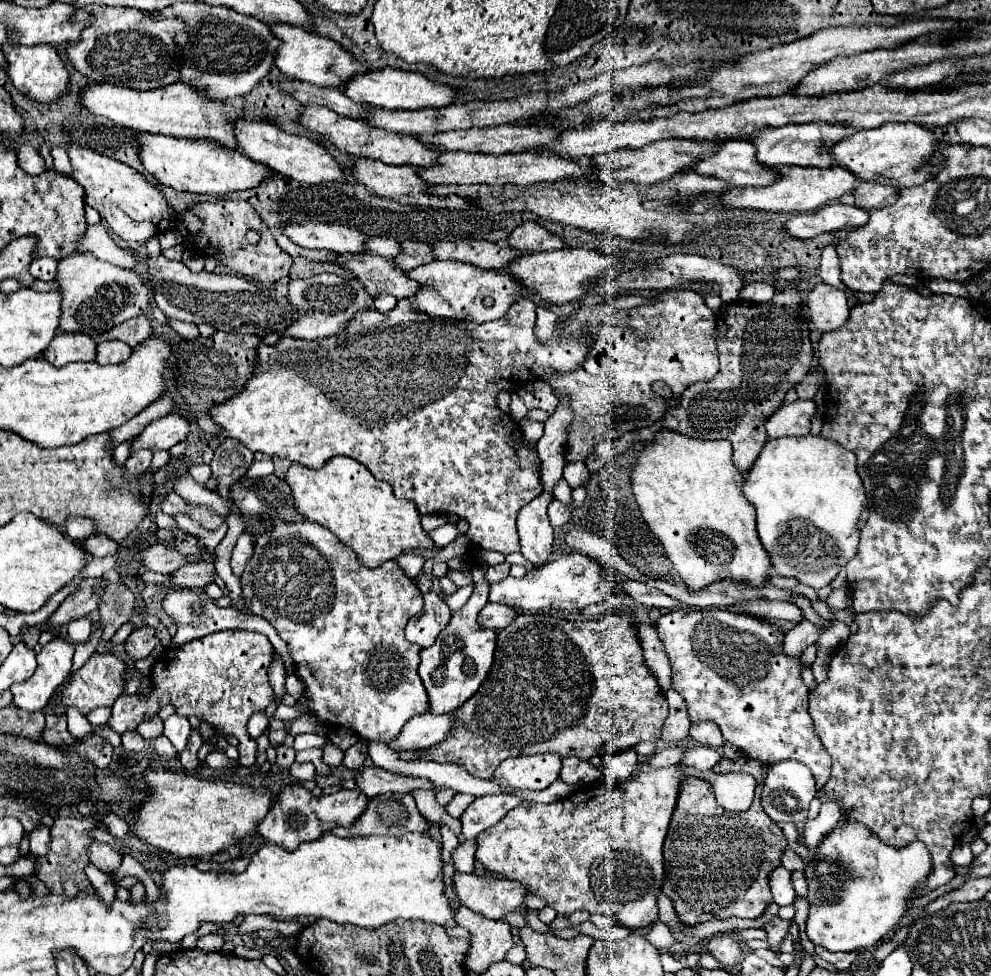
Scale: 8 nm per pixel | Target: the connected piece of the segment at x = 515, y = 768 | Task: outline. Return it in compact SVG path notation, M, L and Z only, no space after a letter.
M533 755L533 757L513 757L505 759L495 775L493 781L499 783L501 787L511 787L511 789L531 789L539 791L549 787L557 777L561 769L561 757L559 755Z

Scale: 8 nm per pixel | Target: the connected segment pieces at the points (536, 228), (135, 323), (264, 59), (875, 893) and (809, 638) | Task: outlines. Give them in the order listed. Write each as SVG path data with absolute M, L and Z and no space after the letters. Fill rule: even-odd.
M531 221L521 223L521 225L509 235L509 245L511 245L513 249L529 251L529 253L535 253L535 251L553 251L553 249L565 247L565 243L561 241L561 237L557 239L555 233L547 231L547 229L541 227L539 223L531 223Z
M141 315L141 317L133 317L125 323L113 327L105 335L101 335L97 339L97 343L105 341L105 339L121 339L121 341L129 343L131 347L135 347L137 343L141 343L141 339L145 339L149 335L151 335L151 319L147 315Z
M193 1L193 3L173 3L171 7L163 9L161 13L155 13L155 17L179 17L185 21L185 31L177 37L177 57L181 63L181 81L189 83L197 89L205 89L209 97L227 101L231 97L243 97L247 95L273 67L275 63L275 53L281 45L281 39L277 39L269 25L263 21L241 15L229 7L223 5L207 5L203 1Z
M841 819L839 825L823 839L819 847L813 849L813 857L807 863L805 875L809 883L809 917L807 917L807 939L813 945L821 945L827 951L857 951L873 947L879 943L905 915L905 903L913 897L913 889L927 877L931 869L931 855L921 841L913 841L905 847L889 847L877 835L873 835L865 825ZM821 883L843 883L833 889L833 899L823 899L825 889Z
M803 619L799 625L795 625L787 635L785 635L785 643L783 643L783 651L787 657L801 657L801 653L805 651L807 645L815 643L819 637L819 629L809 623L807 619Z

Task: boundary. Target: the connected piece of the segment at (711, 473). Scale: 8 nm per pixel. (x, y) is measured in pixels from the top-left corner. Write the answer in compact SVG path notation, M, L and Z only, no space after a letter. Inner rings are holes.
M663 431L639 457L631 473L633 493L653 535L665 547L667 557L673 559L675 569L689 589L705 589L721 579L733 579L747 583L753 589L761 589L769 581L771 557L765 553L761 539L755 531L755 507L743 495L743 475L731 461L729 441L701 441L685 437L681 433Z

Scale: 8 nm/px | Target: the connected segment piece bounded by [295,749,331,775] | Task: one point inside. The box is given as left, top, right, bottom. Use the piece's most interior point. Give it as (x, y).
(315, 756)

